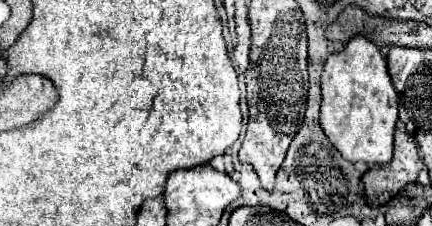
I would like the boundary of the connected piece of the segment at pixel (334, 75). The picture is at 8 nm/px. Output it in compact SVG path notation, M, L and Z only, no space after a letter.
M356 35L356 39L350 39L342 51L332 53L324 63L320 125L344 159L386 165L392 159L396 121L398 95L388 75L388 63L370 39Z

